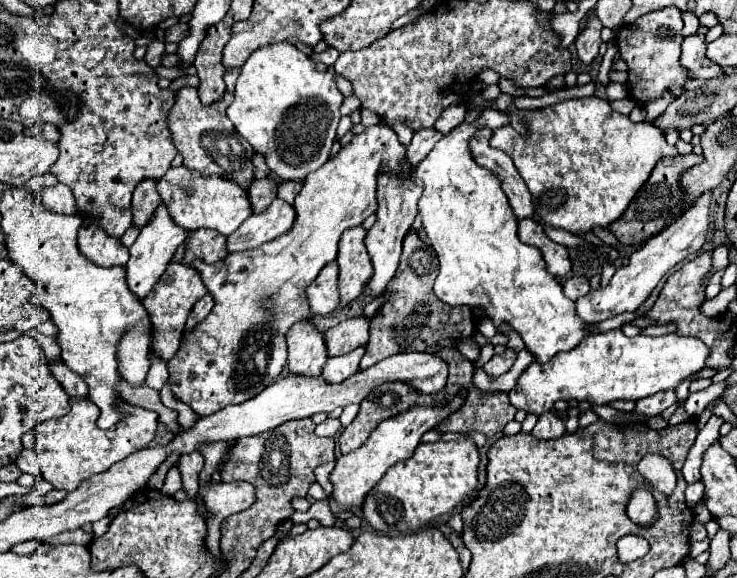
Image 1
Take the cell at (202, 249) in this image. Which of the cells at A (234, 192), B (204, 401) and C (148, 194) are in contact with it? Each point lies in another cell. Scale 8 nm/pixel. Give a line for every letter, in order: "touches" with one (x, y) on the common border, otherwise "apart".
A: touches (211, 229)
B: touches (209, 263)
C: apart

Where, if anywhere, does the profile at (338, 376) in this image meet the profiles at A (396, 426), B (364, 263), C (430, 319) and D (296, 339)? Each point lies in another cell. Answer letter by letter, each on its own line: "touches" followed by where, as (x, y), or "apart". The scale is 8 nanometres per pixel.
A: apart
B: apart
C: touches (361, 358)
D: touches (323, 366)

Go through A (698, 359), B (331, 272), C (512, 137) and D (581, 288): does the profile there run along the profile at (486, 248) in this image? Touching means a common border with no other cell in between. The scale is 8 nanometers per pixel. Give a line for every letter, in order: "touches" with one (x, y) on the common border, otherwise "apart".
A: touches (560, 351)
B: apart
C: touches (514, 127)
D: touches (565, 294)

